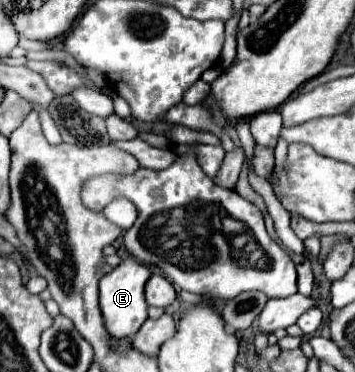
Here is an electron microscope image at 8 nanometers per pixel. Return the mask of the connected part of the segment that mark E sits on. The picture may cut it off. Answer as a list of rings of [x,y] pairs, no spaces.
[[[128,257],[114,271],[100,279],[100,311],[104,317],[104,327],[114,339],[132,337],[148,319],[148,305],[144,301],[144,283],[148,277],[150,269],[138,259]]]

